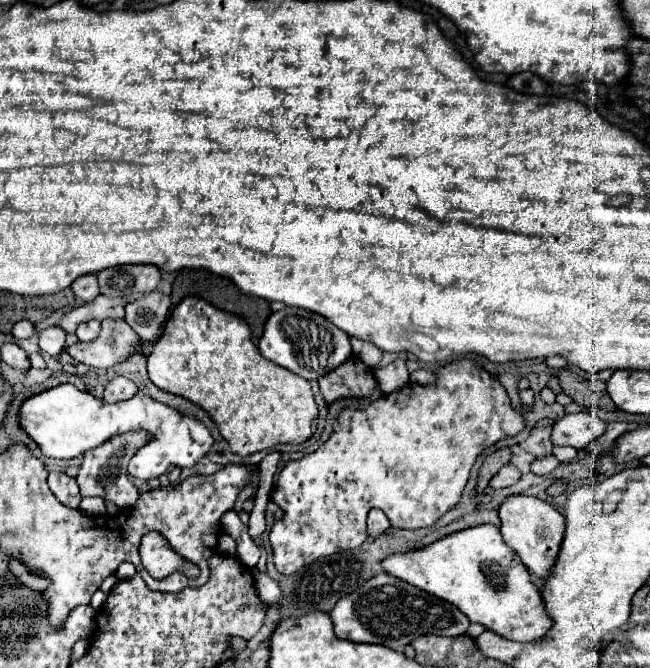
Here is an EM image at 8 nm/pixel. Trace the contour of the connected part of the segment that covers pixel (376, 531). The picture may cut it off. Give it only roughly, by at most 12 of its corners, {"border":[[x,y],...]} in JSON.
{"border":[[380,509],[367,515],[368,535],[381,535],[389,527]]}

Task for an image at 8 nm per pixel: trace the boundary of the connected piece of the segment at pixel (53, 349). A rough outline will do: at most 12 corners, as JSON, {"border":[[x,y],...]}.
{"border":[[59,327],[39,333],[39,349],[59,355],[67,335]]}

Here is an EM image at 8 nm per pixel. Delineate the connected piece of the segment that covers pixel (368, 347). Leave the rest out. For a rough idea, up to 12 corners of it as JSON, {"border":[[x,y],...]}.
{"border":[[351,337],[351,347],[367,367],[375,367],[383,351],[369,341]]}

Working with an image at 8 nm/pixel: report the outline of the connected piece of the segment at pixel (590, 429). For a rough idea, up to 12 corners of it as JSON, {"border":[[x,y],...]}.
{"border":[[581,411],[553,425],[551,443],[587,447],[605,423]]}

